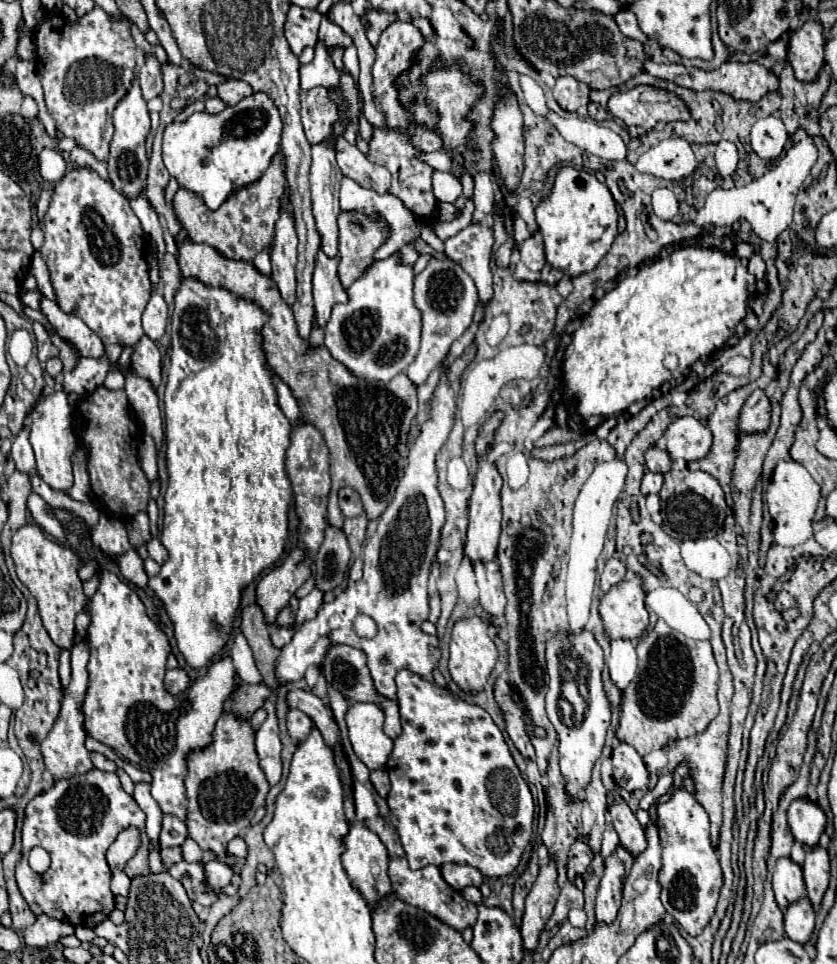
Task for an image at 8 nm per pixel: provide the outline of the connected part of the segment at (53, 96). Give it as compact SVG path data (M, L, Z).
M94 8L86 16L78 20L78 24L70 24L60 14L50 14L42 20L40 28L36 30L36 68L38 78L44 88L44 102L48 114L54 118L56 128L76 140L76 144L98 160L108 160L108 148L112 142L114 126L112 126L112 112L120 98L128 92L134 80L134 66L136 66L136 46L128 30L128 20L122 16L116 22L102 12L102 8Z

